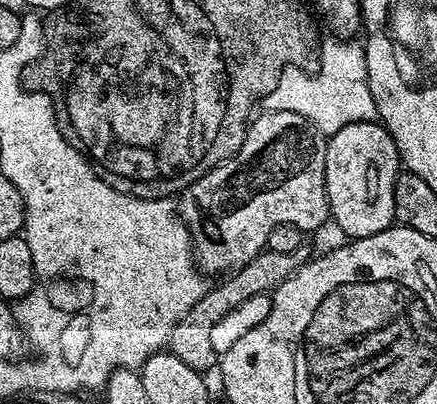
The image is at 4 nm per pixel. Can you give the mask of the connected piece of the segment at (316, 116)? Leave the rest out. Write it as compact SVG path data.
M329 37L320 48L319 59L320 55L321 72L318 75L308 75L308 70L295 66L286 69L279 77L275 89L266 93L264 110L299 113L315 124L326 137L343 129L343 125L376 120L375 97L371 97L371 89L367 85L364 46L357 41Z

